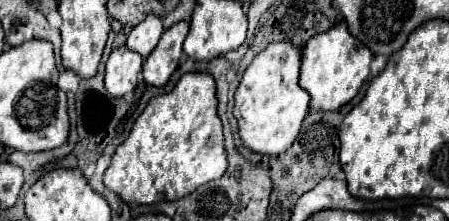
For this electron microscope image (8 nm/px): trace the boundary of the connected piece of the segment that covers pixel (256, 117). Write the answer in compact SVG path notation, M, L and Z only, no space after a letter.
M273 42L243 72L235 92L233 114L239 122L241 140L253 152L277 156L295 142L311 102L311 96L299 86L299 68L301 50L289 42Z

